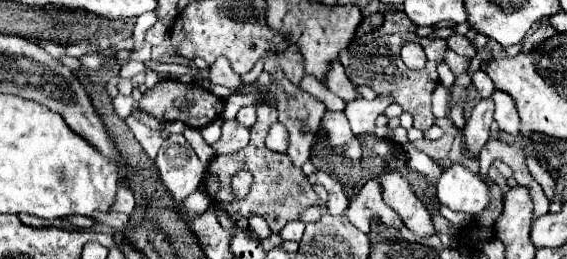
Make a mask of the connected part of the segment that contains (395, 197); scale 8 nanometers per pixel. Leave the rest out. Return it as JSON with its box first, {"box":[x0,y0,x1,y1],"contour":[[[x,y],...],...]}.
{"box":[379,171,435,237],"contour":[[[397,171],[381,175],[379,181],[383,185],[385,203],[399,213],[405,227],[409,227],[419,237],[431,237],[435,233],[431,215],[425,205],[413,195],[409,183]]]}

